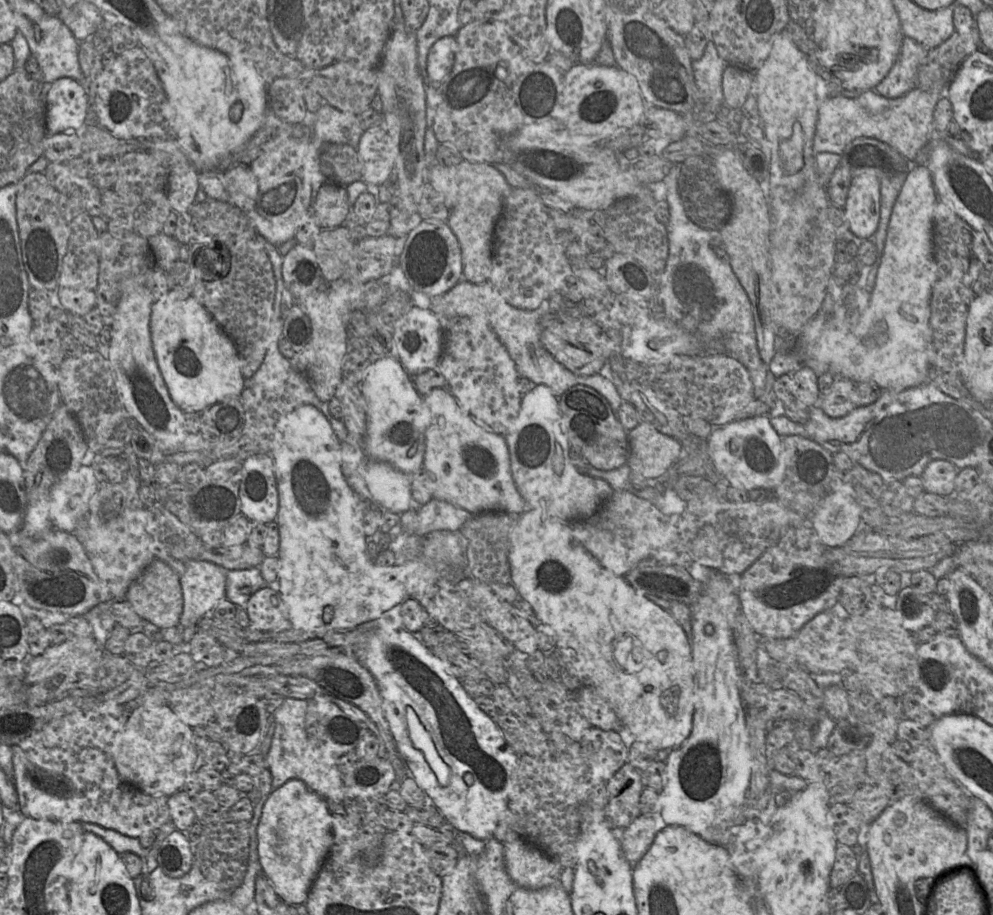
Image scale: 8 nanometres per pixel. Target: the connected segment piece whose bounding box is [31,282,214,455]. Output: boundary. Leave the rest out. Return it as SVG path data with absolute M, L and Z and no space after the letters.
M144 282L129 284L117 305L113 323L110 326L111 340L108 348L100 347L98 335L87 327L84 318L68 313L67 324L55 320L33 322L31 339L41 351L42 356L53 366L58 367L58 390L61 404L66 406L81 427L89 454L97 454L99 445L112 437L115 426L128 413L158 443L165 455L177 452L209 452L210 445L200 434L189 433L184 427L183 411L169 396L161 376L152 348L150 318L152 300Z

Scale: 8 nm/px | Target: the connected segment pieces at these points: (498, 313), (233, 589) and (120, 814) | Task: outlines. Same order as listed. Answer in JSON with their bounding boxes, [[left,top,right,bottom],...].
[[429,279,623,415],[226,568,267,607],[12,703,171,838]]

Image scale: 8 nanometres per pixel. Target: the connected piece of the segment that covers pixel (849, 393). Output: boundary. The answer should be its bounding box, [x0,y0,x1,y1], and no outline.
[818,377,855,418]

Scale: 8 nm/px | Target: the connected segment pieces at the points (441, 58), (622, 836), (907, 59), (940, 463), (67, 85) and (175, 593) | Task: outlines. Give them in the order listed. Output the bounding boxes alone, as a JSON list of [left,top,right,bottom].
[[427,31,458,85],[618,815,666,866],[875,37,929,98],[921,459,958,497],[46,77,89,134],[125,559,183,629]]

